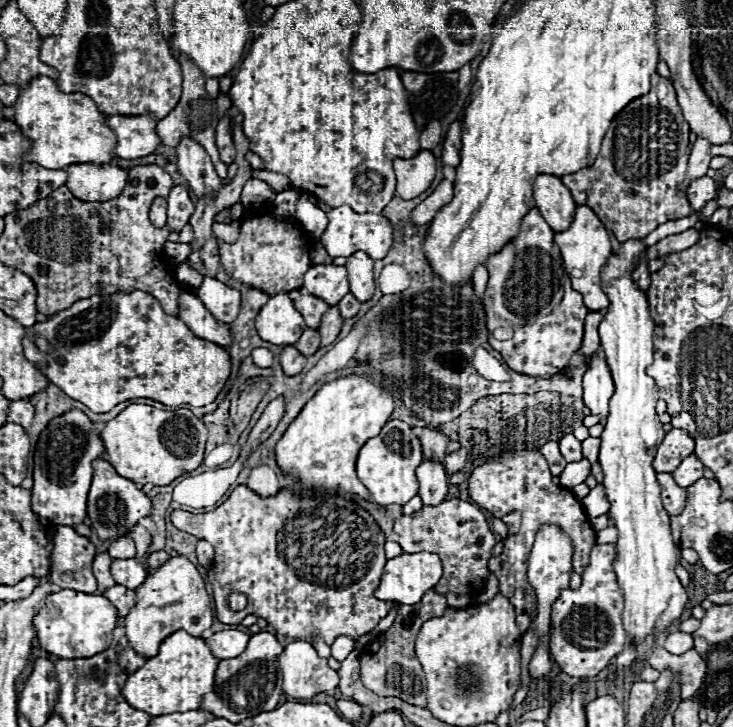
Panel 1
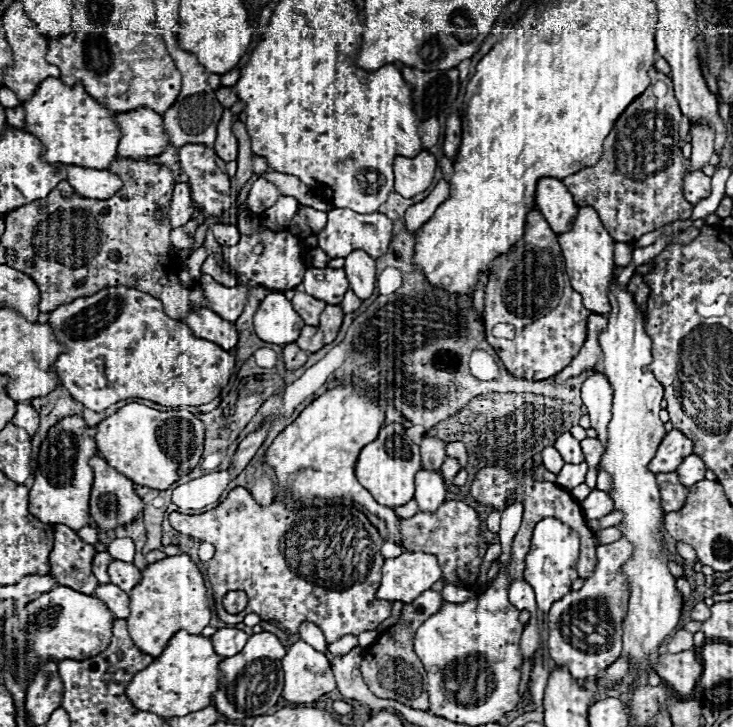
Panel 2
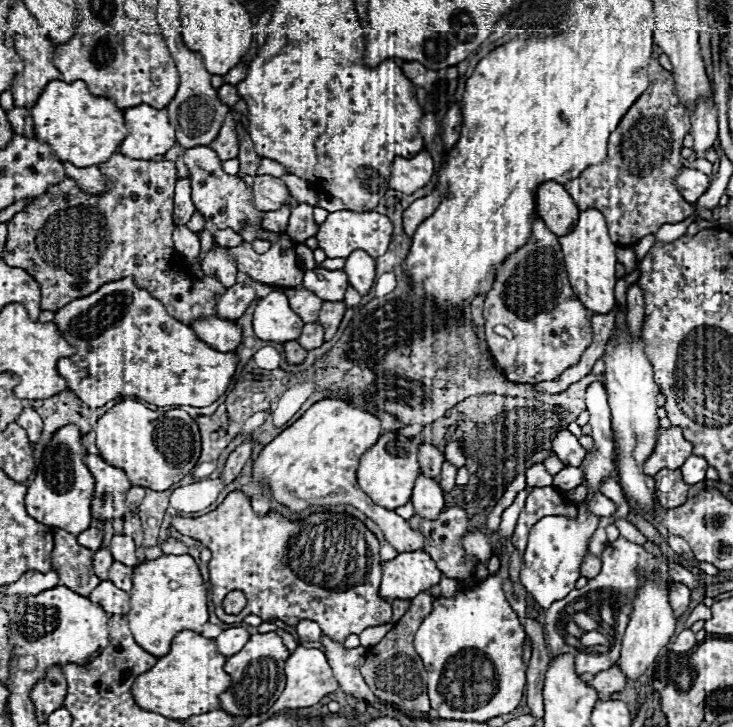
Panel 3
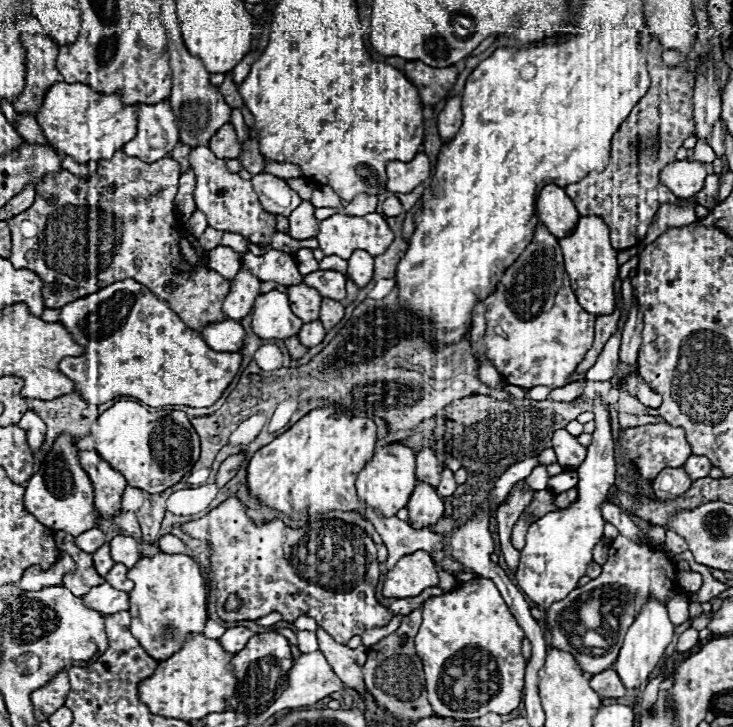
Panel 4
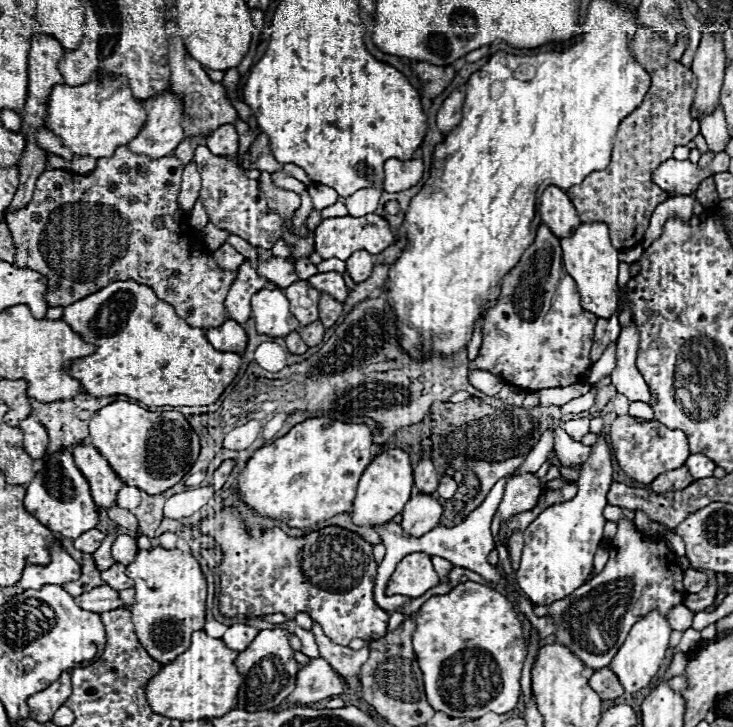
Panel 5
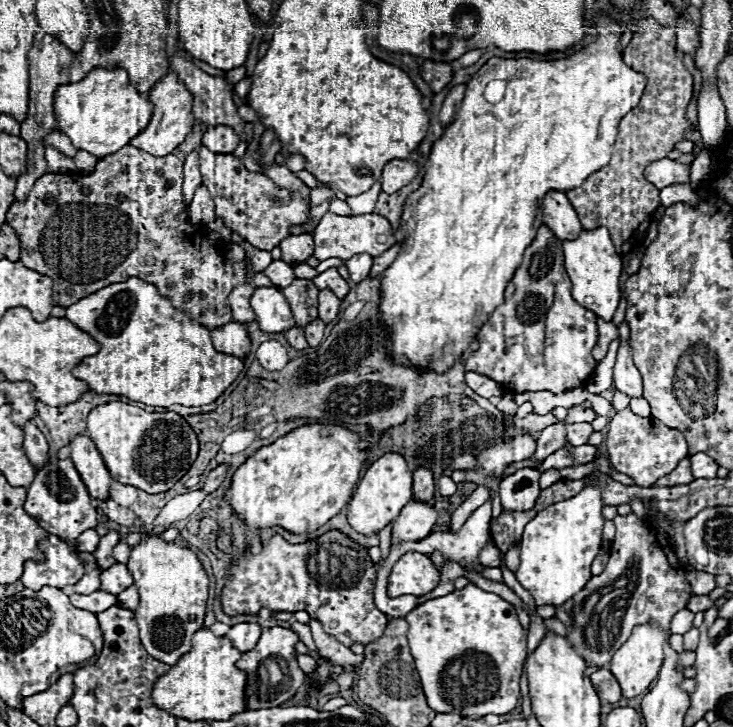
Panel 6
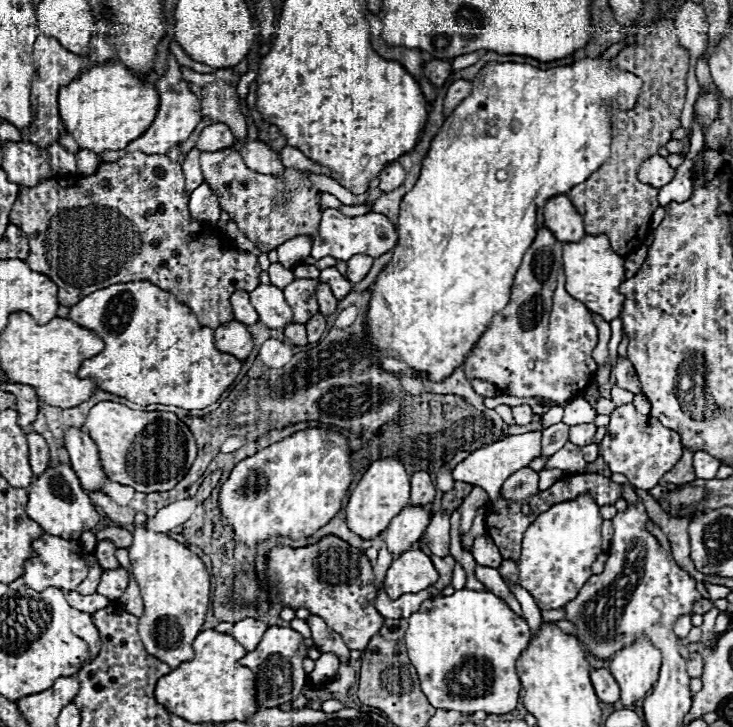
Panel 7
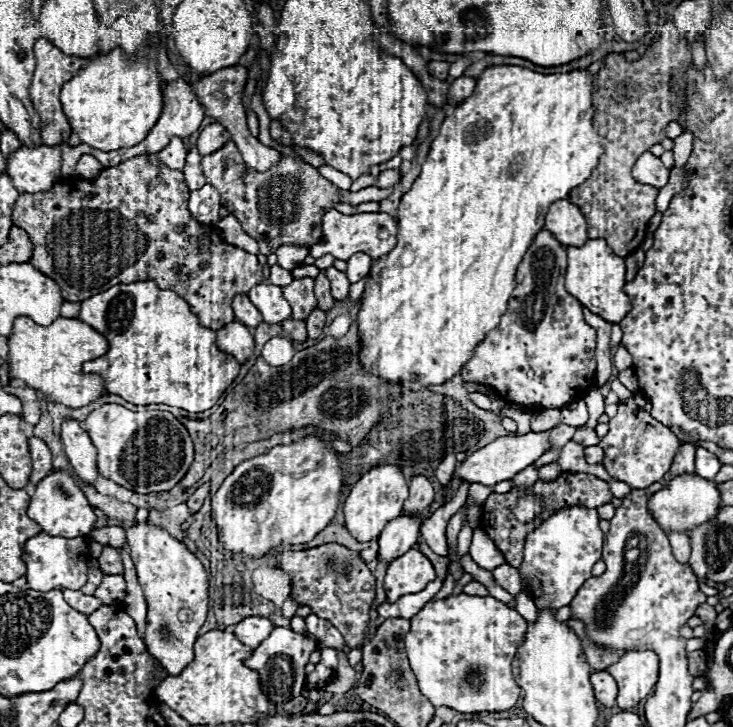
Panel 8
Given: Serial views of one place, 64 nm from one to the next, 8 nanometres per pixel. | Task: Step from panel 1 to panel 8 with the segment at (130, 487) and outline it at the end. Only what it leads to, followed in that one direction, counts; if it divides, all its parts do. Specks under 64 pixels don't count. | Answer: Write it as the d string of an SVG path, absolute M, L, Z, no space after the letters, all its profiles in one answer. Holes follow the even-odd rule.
M68 418L66 422L62 422L60 436L62 436L64 450L68 454L68 460L74 466L74 472L84 482L92 484L98 476L98 466L96 466L96 448L90 442L88 434L78 422Z

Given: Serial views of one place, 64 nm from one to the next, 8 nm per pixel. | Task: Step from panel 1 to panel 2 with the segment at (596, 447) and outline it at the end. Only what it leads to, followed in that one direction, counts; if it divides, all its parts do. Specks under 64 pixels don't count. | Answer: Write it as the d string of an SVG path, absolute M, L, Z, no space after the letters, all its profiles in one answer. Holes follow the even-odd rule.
M584 438L580 444L582 444L582 450L584 450L586 462L590 466L596 466L598 460L600 460L600 456L602 456L602 452L604 452L604 446L596 438Z

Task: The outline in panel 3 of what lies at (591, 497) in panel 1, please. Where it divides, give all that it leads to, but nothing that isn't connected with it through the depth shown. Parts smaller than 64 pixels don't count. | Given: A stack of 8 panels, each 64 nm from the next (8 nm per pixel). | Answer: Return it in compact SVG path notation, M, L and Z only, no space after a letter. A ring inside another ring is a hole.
M596 494L590 500L590 512L596 516L614 516L616 514L616 504L612 500L608 500L602 494Z

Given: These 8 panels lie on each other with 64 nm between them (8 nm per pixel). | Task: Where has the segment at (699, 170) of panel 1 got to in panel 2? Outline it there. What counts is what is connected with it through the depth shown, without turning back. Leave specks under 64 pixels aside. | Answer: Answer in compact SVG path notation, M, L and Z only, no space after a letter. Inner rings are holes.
M692 124L690 128L690 136L692 136L692 168L690 170L700 170L710 156L714 154L714 130L708 124Z

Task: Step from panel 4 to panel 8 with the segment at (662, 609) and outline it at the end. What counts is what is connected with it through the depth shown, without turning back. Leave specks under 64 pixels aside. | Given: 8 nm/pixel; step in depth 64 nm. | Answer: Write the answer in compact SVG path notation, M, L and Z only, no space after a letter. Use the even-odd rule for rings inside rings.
M644 650L644 652L626 652L616 664L608 666L606 670L618 682L616 704L620 706L620 710L632 710L632 708L638 706L640 700L648 698L650 692L656 686L656 680L658 680L658 656L654 652L650 652L650 650Z

